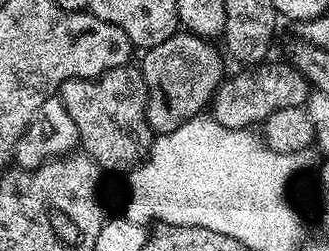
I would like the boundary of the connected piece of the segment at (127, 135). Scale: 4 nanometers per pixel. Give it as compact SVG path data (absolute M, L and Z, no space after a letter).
M140 66L116 67L98 79L68 79L62 83L59 97L75 121L80 150L96 161L102 172L128 173L148 155L155 135L145 120L147 92Z

